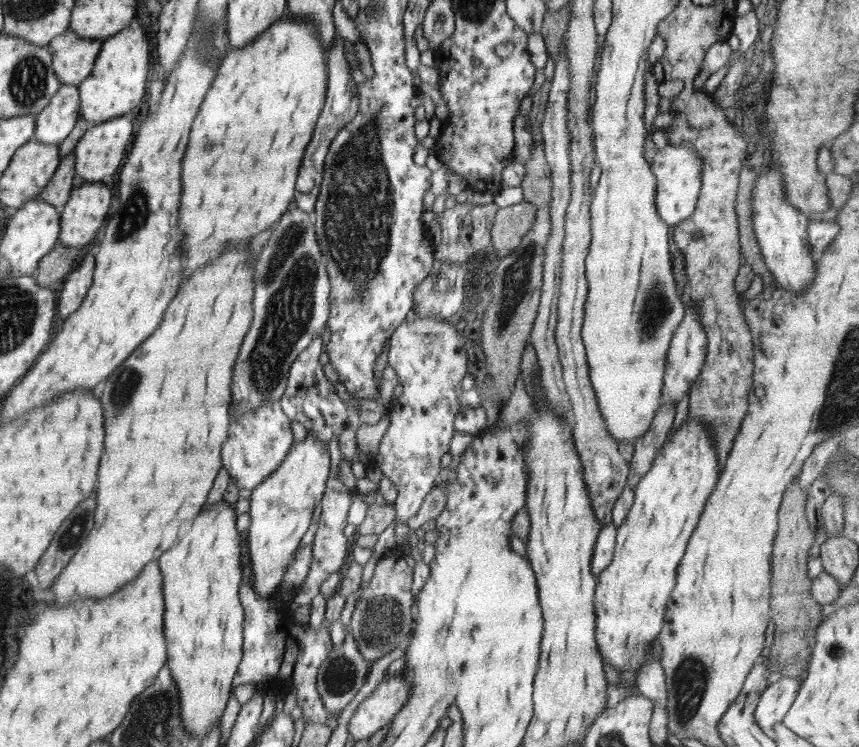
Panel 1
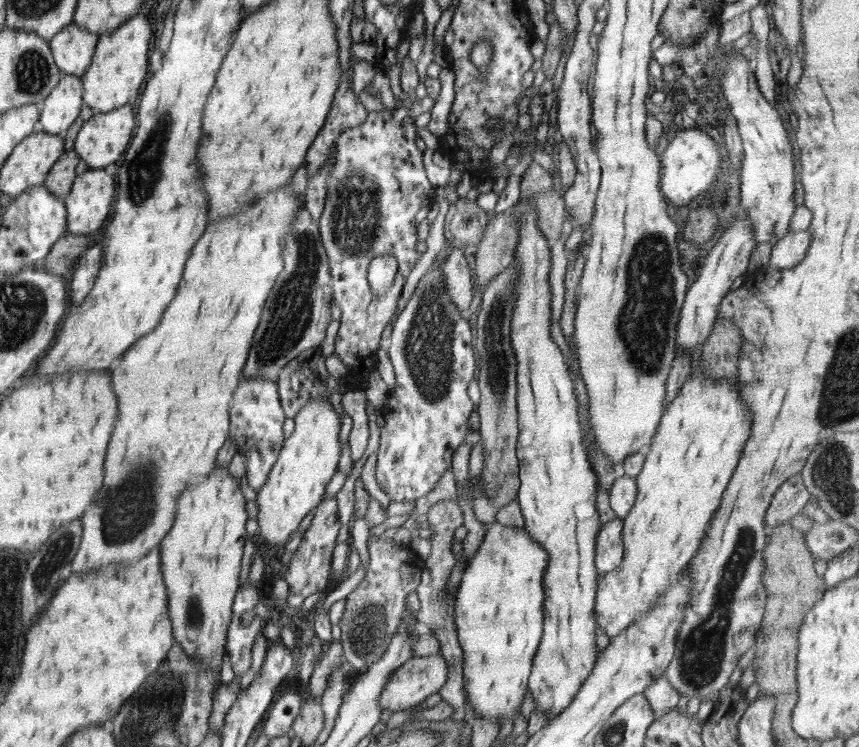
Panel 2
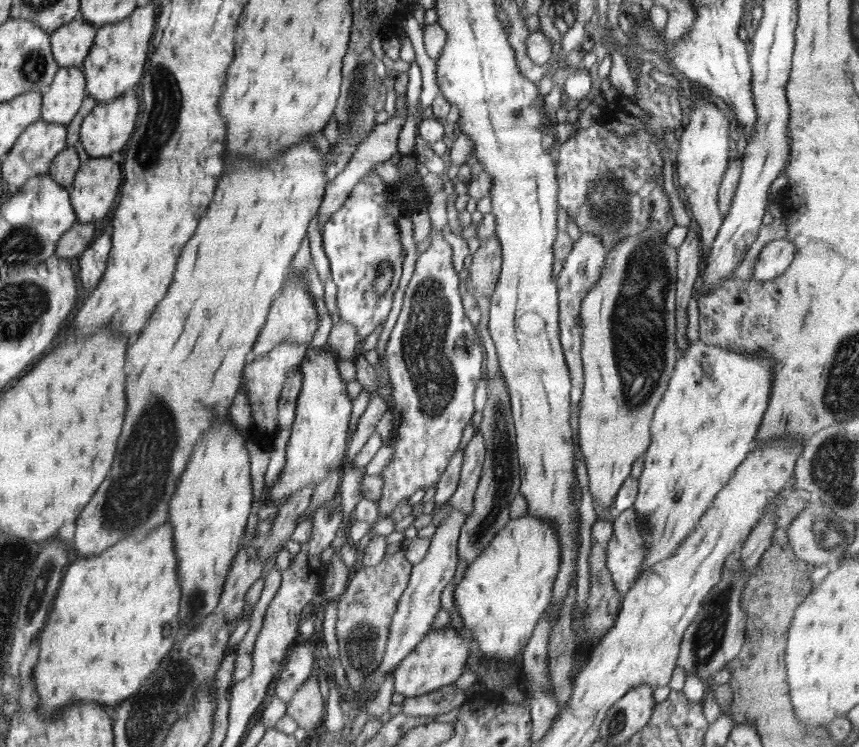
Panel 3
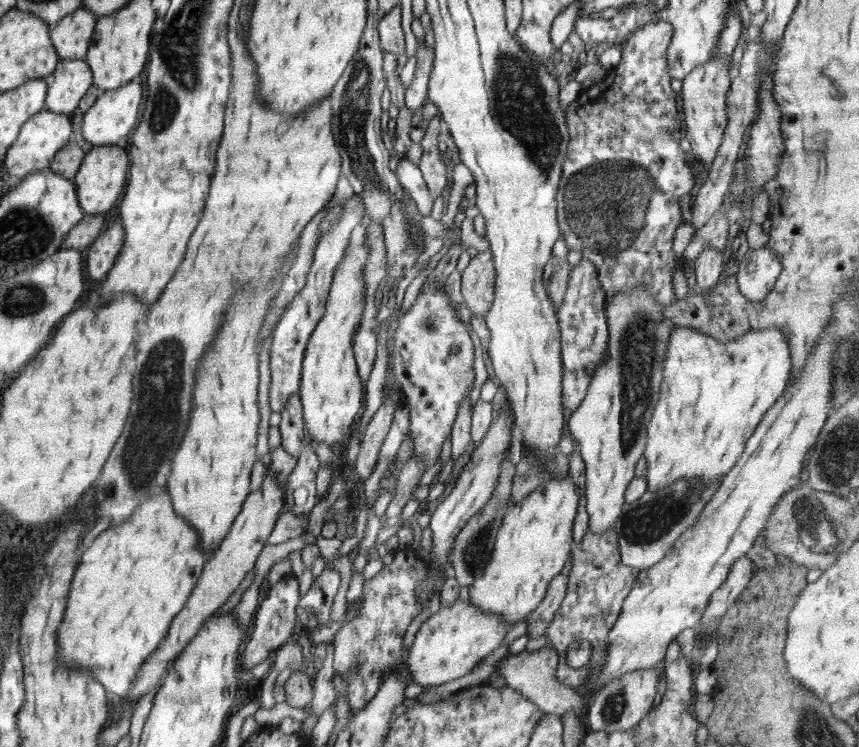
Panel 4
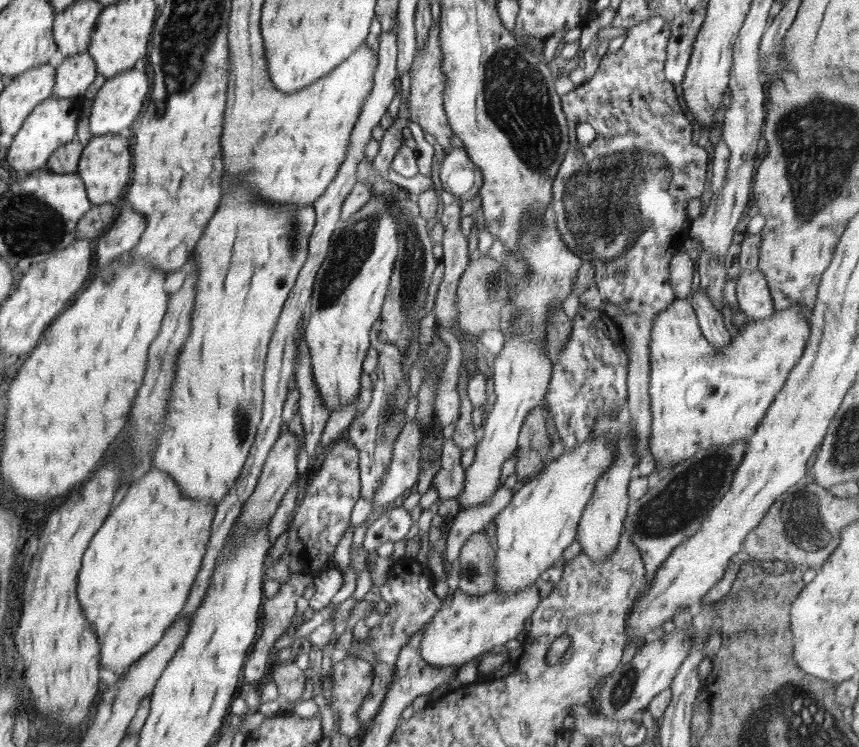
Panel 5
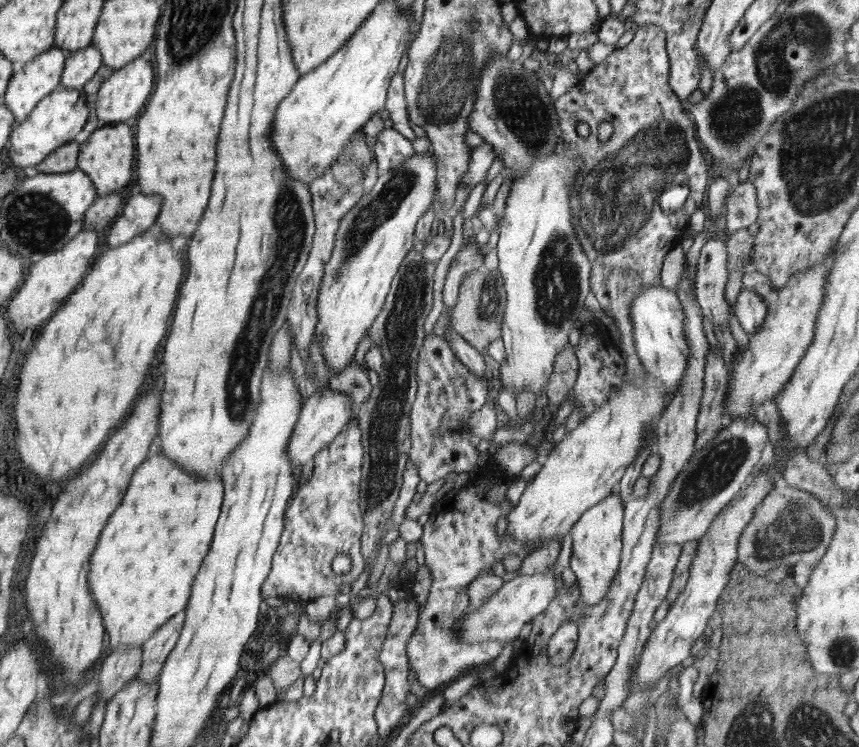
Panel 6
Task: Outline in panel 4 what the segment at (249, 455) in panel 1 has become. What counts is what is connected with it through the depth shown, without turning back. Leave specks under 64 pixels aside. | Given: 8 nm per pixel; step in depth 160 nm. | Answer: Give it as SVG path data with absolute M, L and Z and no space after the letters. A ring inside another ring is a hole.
M354 196L346 199L342 214L332 229L326 231L319 238L319 243L314 251L312 266L307 272L306 284L302 290L289 302L288 308L283 312L280 323L274 330L274 338L270 348L269 366L271 372L270 383L270 410L281 412L286 407L288 399L299 393L301 384L302 362L304 352L314 328L322 318L326 306L330 285L332 284L333 271L350 244L350 233L358 223L366 221L367 215L363 212L365 204L363 198Z

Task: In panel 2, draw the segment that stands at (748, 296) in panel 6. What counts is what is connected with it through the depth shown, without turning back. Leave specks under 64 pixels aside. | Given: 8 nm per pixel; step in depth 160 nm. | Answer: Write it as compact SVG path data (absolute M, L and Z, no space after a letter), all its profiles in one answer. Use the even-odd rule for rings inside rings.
M807 230L788 233L771 246L768 268L791 269L806 256L810 243L811 234Z

